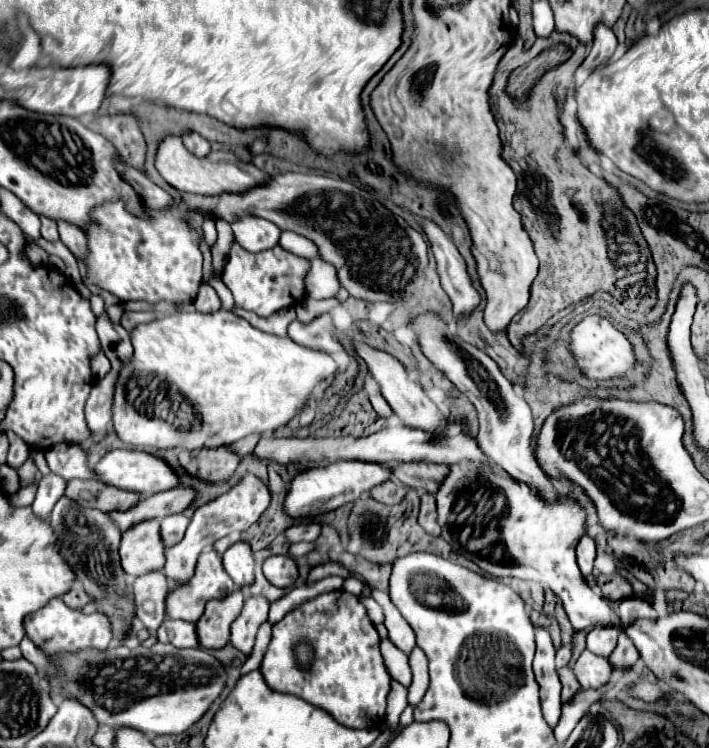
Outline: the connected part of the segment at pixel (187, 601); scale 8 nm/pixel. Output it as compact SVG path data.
M206 549L198 557L196 573L188 581L188 585L178 585L170 587L168 597L166 597L166 615L168 619L184 619L184 621L198 621L204 613L204 605L208 599L224 599L234 591L234 583L230 581L228 573L222 567L222 557L214 549Z

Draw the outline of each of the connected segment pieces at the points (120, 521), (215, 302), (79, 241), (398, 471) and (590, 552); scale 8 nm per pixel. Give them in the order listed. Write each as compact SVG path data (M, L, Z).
M180 485L180 487L174 487L170 491L162 491L162 493L156 493L152 497L138 501L138 505L126 513L114 511L110 515L116 521L116 525L122 531L126 531L130 525L144 521L144 519L156 519L156 517L182 513L184 509L188 509L192 505L194 499L196 499L196 491L192 487Z
M202 285L200 287L200 293L194 301L194 309L200 311L200 313L214 313L222 307L222 301L218 297L218 293L210 287L210 285Z
M58 221L58 233L60 233L60 241L62 241L74 255L78 255L80 259L84 259L82 253L86 253L86 251L84 251L86 239L84 239L82 231L80 231L76 225L72 225L72 223Z
M402 463L398 467L392 469L392 475L402 481L404 485L408 485L410 489L422 489L426 493L436 495L444 477L450 473L450 469L446 465L436 465L436 463Z
M584 535L578 543L578 567L584 575L592 573L592 563L594 563L594 557L596 557L596 543L592 537Z

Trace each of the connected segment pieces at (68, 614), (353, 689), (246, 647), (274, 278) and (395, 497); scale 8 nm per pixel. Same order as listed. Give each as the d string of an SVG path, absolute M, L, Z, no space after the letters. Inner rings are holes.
M52 599L46 607L28 615L24 621L24 629L26 629L26 635L40 649L44 649L50 655L54 655L58 651L78 651L78 649L86 649L86 647L106 651L106 647L112 641L110 623L100 611L96 611L92 615L84 615L82 611L74 611L74 609L66 607L60 599Z
M344 589L340 591L330 591L324 595L318 595L300 607L294 607L284 615L282 621L278 621L272 629L272 641L264 653L260 671L264 675L264 681L280 693L290 693L296 695L316 707L322 707L328 711L340 725L350 727L350 729L378 729L384 719L386 719L386 697L390 693L392 677L384 665L384 659L380 655L380 637L378 631L374 629L372 621L366 615L364 605L358 601L356 595L346 593ZM300 639L308 639L314 643L314 649L318 653L318 659L314 661L312 669L304 673L302 669L296 667L292 645Z
M248 597L244 601L244 609L230 629L230 643L240 649L244 655L252 653L256 631L268 619L270 603L264 597Z
M232 245L222 271L222 283L232 291L234 301L240 309L252 311L260 317L270 317L278 309L290 307L304 299L302 279L306 269L308 261L304 261L304 257L296 257L280 247L260 253L248 253L242 247Z
M386 481L384 485L374 487L374 489L370 491L370 495L372 495L374 501L386 501L384 505L396 505L396 503L400 503L400 501L404 499L406 491L408 491L406 487L394 483L394 481Z

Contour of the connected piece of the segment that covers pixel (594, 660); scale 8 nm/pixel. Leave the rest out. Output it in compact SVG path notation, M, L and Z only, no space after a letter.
M588 649L582 651L582 655L578 657L578 661L574 665L576 679L584 689L600 689L602 685L606 685L610 681L614 671L616 671L616 667L606 657L594 655Z

